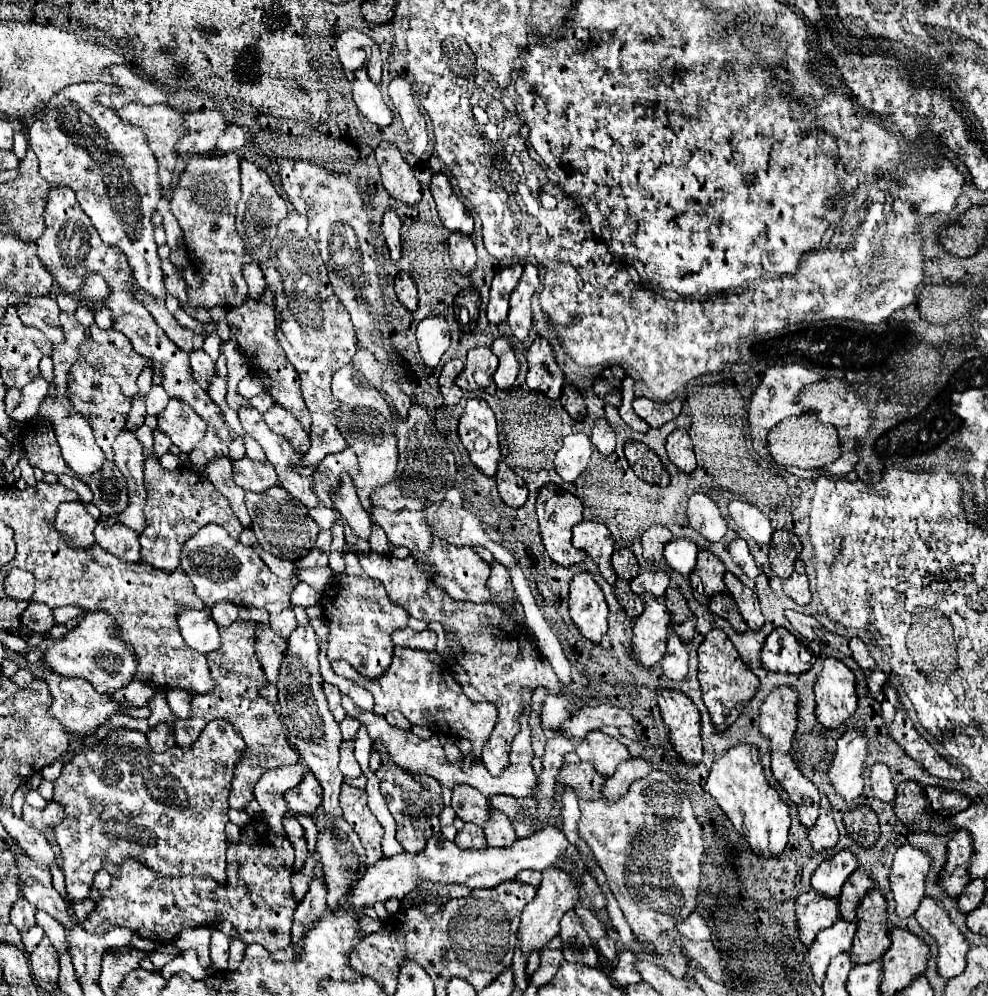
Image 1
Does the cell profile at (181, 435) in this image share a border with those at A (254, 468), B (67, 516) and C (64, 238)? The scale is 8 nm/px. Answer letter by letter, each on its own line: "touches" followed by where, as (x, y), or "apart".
A: apart
B: apart
C: touches (191, 407)

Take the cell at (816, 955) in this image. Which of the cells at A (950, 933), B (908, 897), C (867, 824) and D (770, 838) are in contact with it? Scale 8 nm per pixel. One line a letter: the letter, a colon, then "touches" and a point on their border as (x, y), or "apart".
A: apart
B: apart
C: apart
D: apart

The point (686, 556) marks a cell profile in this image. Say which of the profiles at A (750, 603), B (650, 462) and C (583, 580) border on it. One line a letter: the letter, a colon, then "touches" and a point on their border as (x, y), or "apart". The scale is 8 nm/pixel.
A: apart
B: apart
C: apart

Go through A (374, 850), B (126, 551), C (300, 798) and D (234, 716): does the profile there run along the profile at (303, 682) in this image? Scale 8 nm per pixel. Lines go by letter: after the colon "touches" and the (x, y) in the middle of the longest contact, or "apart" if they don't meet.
A: touches (339, 800)
B: apart
C: touches (319, 785)
D: touches (287, 734)

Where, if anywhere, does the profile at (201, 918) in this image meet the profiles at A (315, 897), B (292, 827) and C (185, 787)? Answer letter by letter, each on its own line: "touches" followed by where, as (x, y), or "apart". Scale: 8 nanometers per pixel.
A: touches (295, 910)
B: touches (294, 852)
C: touches (185, 874)

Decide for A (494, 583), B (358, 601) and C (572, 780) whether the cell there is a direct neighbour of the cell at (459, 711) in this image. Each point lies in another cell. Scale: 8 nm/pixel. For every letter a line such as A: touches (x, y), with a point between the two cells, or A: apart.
A: touches (493, 728)
B: touches (360, 673)
C: apart

